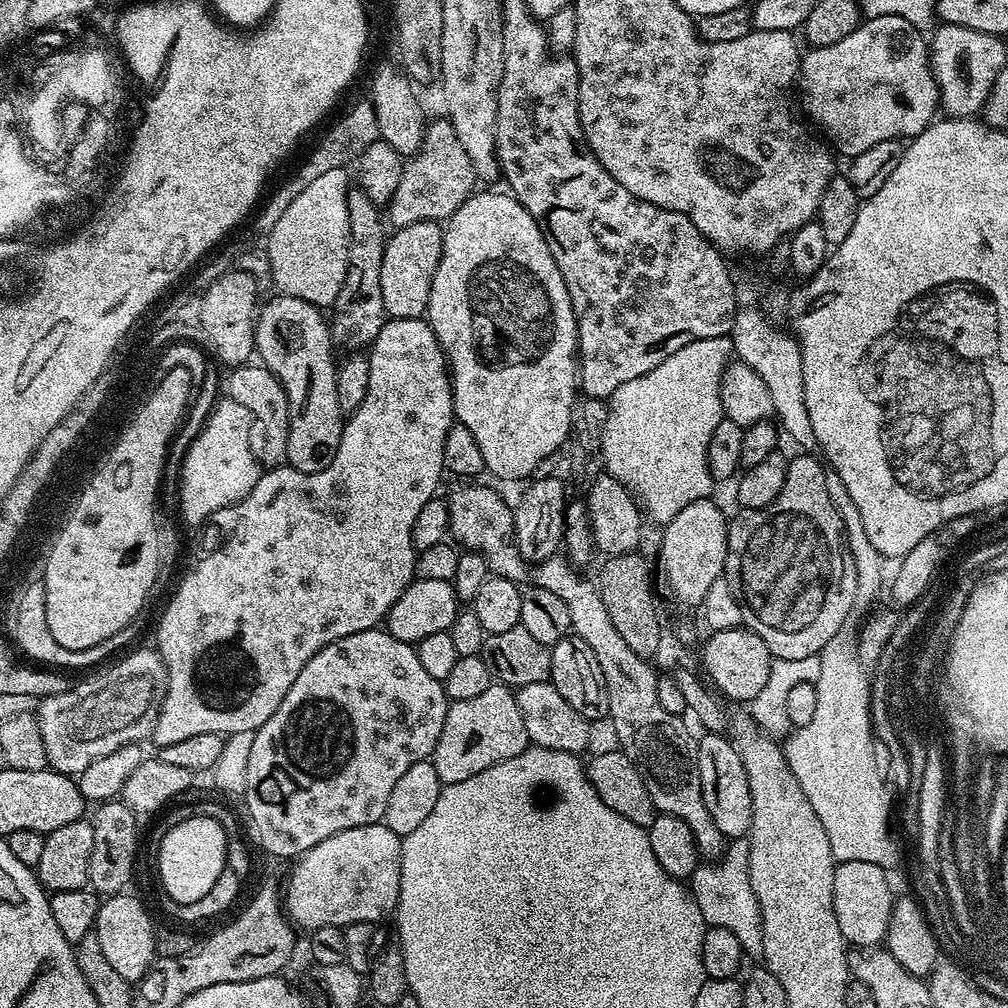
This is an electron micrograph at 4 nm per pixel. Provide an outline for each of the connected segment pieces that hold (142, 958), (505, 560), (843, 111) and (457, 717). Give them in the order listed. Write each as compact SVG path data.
M112 894L101 903L94 934L98 938L98 946L102 946L102 954L106 954L116 973L129 982L138 982L157 959L155 938L158 928L156 924L152 925L147 906L138 897L128 895Z
M480 482L465 484L468 484L465 488L454 489L452 497L447 497L446 500L451 539L461 549L477 552L483 556L488 563L489 573L504 576L507 580L523 581L526 562L520 557L520 550L512 530L513 505L507 504L494 489L483 488Z
M874 16L865 19L854 30L854 34L846 34L842 42L834 42L834 46L822 46L821 48L809 47L803 53L800 62L800 74L798 77L798 100L804 103L804 108L808 111L808 116L825 132L827 143L831 145L837 153L841 152L845 158L851 158L862 154L862 150L870 150L870 146L878 146L878 142L887 140L903 141L905 138L917 136L922 130L926 130L929 124L937 119L940 108L940 91L936 85L936 80L932 77L932 65L928 62L929 41L920 37L921 29L917 25L906 22L906 18L897 16Z
M493 684L475 698L462 698L449 703L446 710L446 726L442 726L442 738L438 738L438 746L434 746L430 757L434 770L438 770L441 785L454 782L466 782L466 778L474 778L474 774L482 774L490 766L502 762L506 758L514 758L530 747L526 734L526 722L522 722L522 710L518 710L518 702L513 689L507 684Z

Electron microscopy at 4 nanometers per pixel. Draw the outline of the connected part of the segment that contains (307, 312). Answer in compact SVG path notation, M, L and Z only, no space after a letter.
M276 294L268 305L259 309L256 318L255 355L259 363L273 373L285 388L289 399L289 446L287 463L300 472L317 472L326 470L330 462L334 462L334 454L338 450L338 442L342 438L346 420L338 406L338 390L336 389L337 361L332 361L334 341L329 321L319 307L302 298Z

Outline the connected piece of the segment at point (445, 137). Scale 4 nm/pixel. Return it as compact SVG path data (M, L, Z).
M441 118L433 124L431 121L427 125L422 146L407 157L402 182L398 182L398 190L394 190L386 205L387 219L391 223L393 220L396 228L427 220L447 221L458 210L458 206L462 206L462 202L472 195L476 183L476 173L472 171L470 158L452 129L451 120Z

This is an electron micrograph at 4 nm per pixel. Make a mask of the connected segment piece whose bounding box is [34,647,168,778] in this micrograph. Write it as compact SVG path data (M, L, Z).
M148 648L129 651L129 656L118 661L113 668L81 684L73 683L62 694L45 696L39 701L34 715L42 730L42 742L46 746L51 771L79 777L90 762L111 754L118 750L118 746L143 741L143 736L145 739L151 733L152 711L162 706L168 689L168 675L159 652Z

